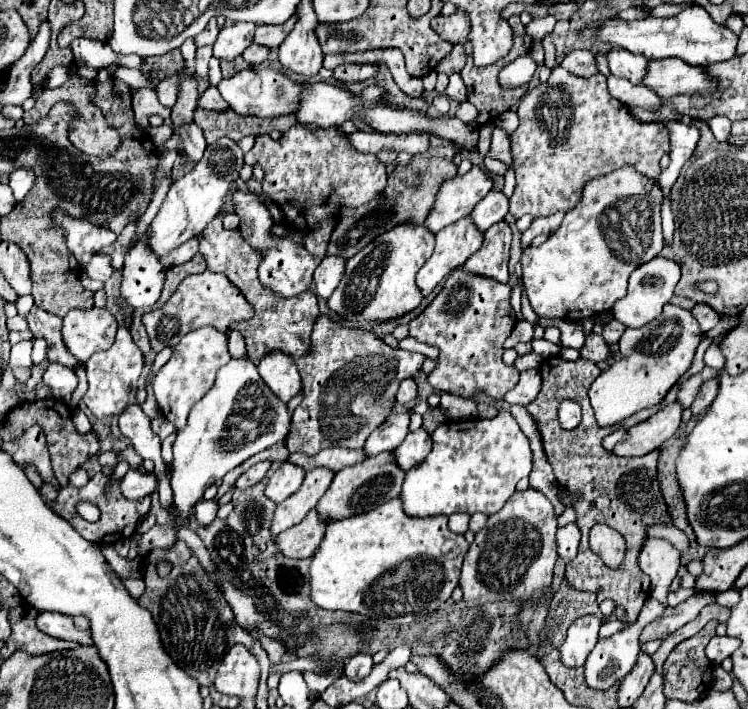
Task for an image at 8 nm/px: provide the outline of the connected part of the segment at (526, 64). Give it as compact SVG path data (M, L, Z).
M521 56L513 64L507 64L501 70L499 80L507 88L515 88L515 86L527 84L531 80L531 76L535 74L535 70L537 70L537 62L531 56Z

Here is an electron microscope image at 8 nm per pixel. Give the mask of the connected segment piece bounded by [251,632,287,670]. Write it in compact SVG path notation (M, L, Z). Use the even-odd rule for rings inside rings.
M251 632L251 635L255 636L255 638L263 644L263 648L267 650L267 654L269 654L269 658L271 658L273 670L275 670L275 664L277 664L277 662L281 662L281 660L287 658L287 656L285 656L285 644L281 644L279 638L269 638L269 636L261 634L261 632Z

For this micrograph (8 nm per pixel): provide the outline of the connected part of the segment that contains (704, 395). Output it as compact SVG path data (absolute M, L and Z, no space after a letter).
M717 378L703 382L701 388L699 388L697 398L695 398L693 404L691 404L691 412L693 412L693 414L701 414L701 412L705 412L705 410L711 406L711 402L715 400L717 390L719 390L719 380L717 380Z

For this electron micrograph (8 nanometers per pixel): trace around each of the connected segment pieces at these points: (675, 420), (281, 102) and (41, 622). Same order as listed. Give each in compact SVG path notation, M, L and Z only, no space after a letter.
M673 402L657 410L645 422L629 428L625 438L613 448L613 454L629 458L629 456L645 456L653 452L675 434L675 430L681 424L681 412L683 408L679 406L679 402Z
M273 68L237 72L235 76L221 80L221 84L217 88L219 88L221 96L227 100L227 104L237 114L259 116L259 118L277 118L283 114L295 114L299 94L301 94L301 82L299 80L293 80L289 74L277 72Z
M43 612L37 618L37 628L53 638L61 638L61 640L71 640L77 642L79 646L89 646L93 644L93 638L89 634L89 630L79 630L73 624L73 618L67 614L53 614L53 612Z

